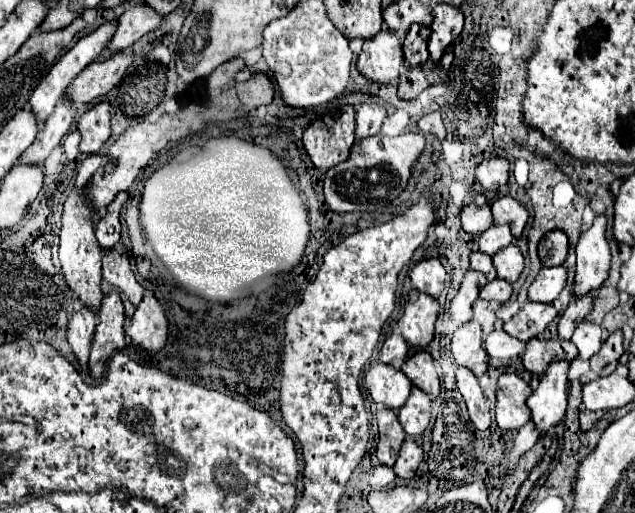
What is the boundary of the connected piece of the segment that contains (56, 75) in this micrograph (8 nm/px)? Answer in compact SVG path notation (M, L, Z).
M116 21L104 23L104 25L98 27L94 33L82 37L66 55L60 57L60 61L58 61L58 63L48 71L48 75L38 83L38 87L34 89L34 93L30 95L30 101L28 101L28 103L30 103L30 111L32 111L32 115L36 117L38 123L44 123L44 119L54 111L56 103L62 99L62 93L64 93L66 87L72 83L72 79L74 79L84 67L88 67L90 63L94 63L94 61L102 55L102 49L106 47L108 39L114 35L114 25L116 25Z

